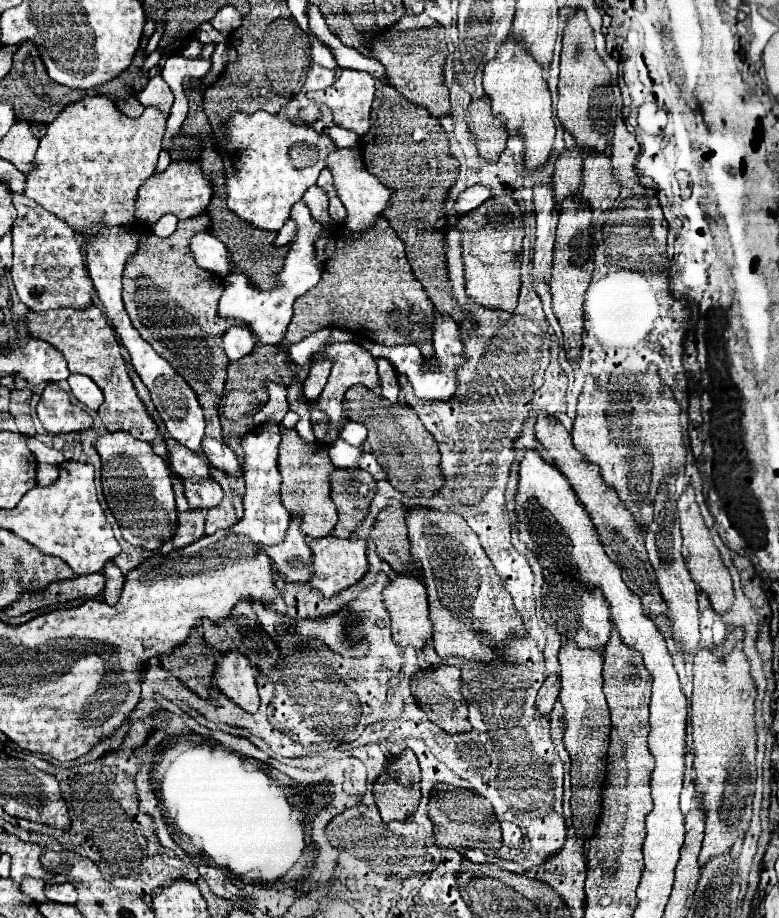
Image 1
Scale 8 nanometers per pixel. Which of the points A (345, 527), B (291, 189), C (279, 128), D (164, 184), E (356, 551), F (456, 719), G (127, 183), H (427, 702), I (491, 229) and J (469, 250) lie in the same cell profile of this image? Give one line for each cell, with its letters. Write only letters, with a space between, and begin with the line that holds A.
A
B C
D
E
F H
G
I J

